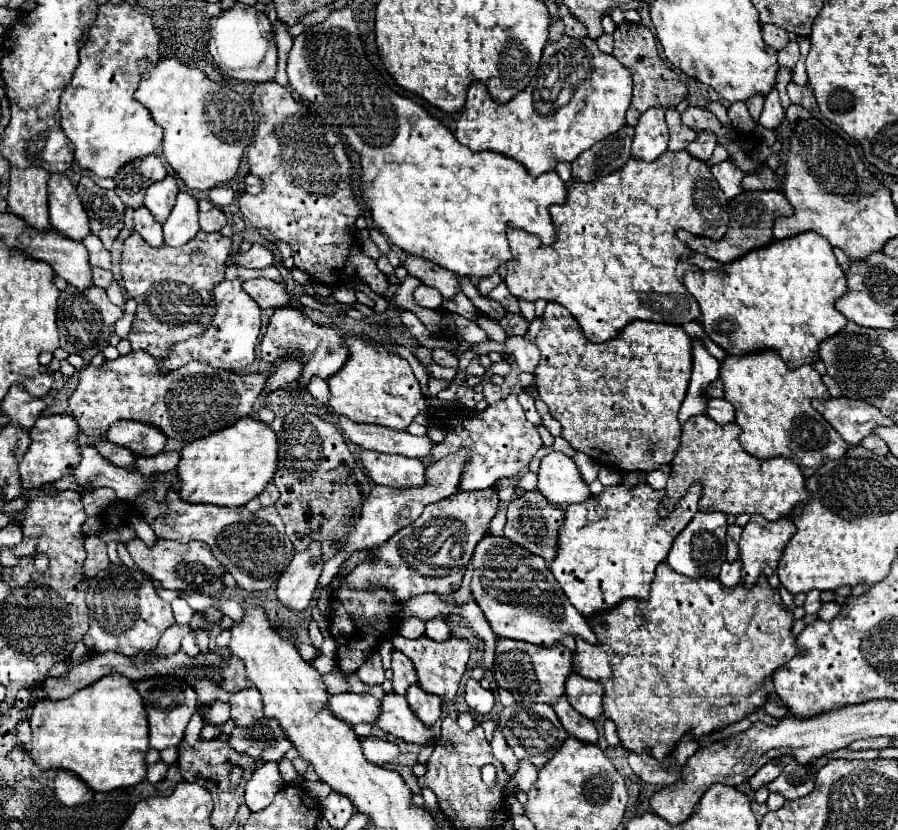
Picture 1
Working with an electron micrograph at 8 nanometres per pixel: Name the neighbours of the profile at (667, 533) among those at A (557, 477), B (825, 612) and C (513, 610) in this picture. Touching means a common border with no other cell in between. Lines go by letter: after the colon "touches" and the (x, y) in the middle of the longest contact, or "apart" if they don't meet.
A: touches (579, 503)
B: apart
C: touches (564, 593)

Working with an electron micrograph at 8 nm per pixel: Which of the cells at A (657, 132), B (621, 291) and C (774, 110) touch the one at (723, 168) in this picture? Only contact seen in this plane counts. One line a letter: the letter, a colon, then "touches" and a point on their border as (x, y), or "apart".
A: apart
B: touches (718, 184)
C: apart

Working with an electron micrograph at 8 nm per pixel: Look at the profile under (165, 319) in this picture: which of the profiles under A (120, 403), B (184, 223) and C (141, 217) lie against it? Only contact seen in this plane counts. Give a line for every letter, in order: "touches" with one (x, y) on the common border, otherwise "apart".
A: touches (146, 352)
B: touches (183, 244)
C: touches (146, 240)

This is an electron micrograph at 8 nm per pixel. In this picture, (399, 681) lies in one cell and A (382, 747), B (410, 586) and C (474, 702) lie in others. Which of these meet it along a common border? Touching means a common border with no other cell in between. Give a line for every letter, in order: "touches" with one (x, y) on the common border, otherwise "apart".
A: apart
B: apart
C: apart

